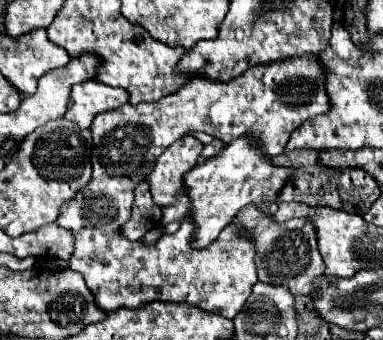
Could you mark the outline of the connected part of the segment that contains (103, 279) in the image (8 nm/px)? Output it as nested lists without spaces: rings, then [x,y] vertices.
[[[309,55],[249,67],[243,75],[233,77],[227,83],[197,77],[191,79],[185,87],[181,87],[181,91],[177,91],[175,95],[167,95],[165,99],[139,105],[125,103],[119,109],[99,113],[91,125],[93,179],[89,181],[85,191],[79,191],[69,203],[65,203],[65,207],[61,207],[61,215],[57,219],[61,227],[71,229],[75,233],[75,251],[69,259],[69,269],[85,277],[85,283],[91,289],[97,307],[105,313],[117,311],[121,307],[141,307],[151,301],[165,301],[193,303],[205,311],[213,311],[227,319],[233,319],[249,299],[253,283],[257,283],[255,245],[251,235],[243,233],[241,227],[227,225],[209,247],[195,249],[191,247],[193,223],[189,217],[185,217],[181,229],[173,235],[163,235],[157,245],[145,247],[139,243],[129,243],[127,239],[121,239],[117,235],[117,227],[121,227],[121,223],[125,223],[131,215],[133,189],[151,173],[155,159],[165,151],[165,147],[169,147],[173,141],[181,139],[189,131],[205,131],[225,143],[231,143],[233,139],[249,131],[249,135],[261,139],[261,143],[265,143],[265,151],[275,157],[285,151],[291,133],[301,127],[303,121],[317,115],[325,115],[327,111],[331,111],[331,101],[325,89],[325,67],[319,63],[317,55]]]

